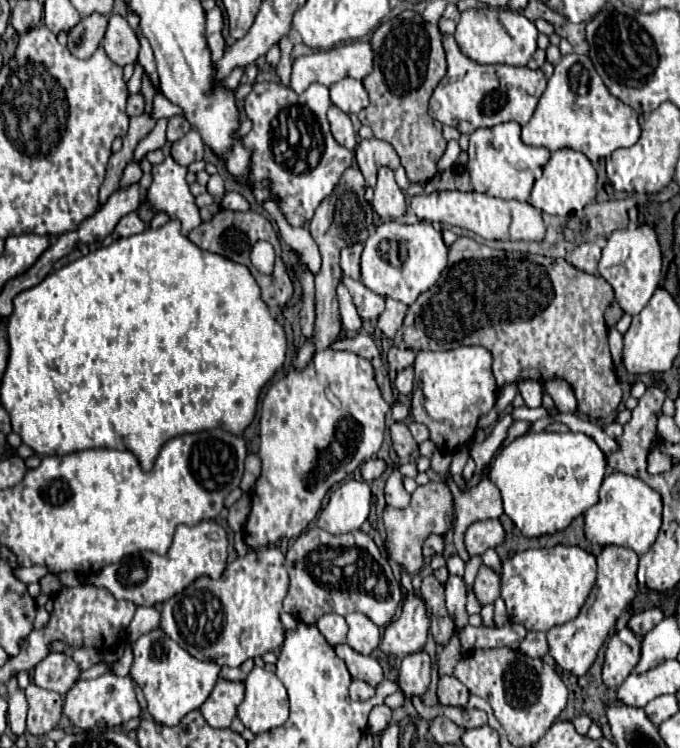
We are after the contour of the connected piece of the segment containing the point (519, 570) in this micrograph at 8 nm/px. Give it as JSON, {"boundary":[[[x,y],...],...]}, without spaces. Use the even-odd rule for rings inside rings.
{"boundary":[[[556,545],[550,549],[528,549],[516,553],[514,557],[504,561],[502,569],[502,599],[508,609],[508,617],[512,623],[524,625],[528,631],[548,631],[554,625],[562,625],[572,621],[582,609],[586,597],[590,595],[596,583],[596,557],[580,547]]]}

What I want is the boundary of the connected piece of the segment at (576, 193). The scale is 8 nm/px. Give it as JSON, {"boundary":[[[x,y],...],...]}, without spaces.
{"boundary":[[[560,149],[552,153],[548,165],[544,167],[542,177],[536,179],[528,203],[550,215],[568,215],[572,211],[584,209],[588,203],[594,201],[594,197],[596,197],[596,171],[590,159],[580,151]]]}

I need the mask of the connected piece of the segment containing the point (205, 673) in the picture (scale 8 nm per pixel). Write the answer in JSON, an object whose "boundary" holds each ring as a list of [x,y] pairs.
{"boundary":[[[160,627],[138,637],[132,645],[132,655],[134,663],[130,669],[130,677],[142,687],[148,711],[154,717],[154,721],[168,727],[178,725],[188,711],[200,709],[200,705],[208,699],[220,675],[218,663],[194,659],[176,641],[172,641]]]}

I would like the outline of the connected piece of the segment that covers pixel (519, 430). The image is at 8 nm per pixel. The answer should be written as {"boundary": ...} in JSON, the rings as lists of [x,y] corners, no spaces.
{"boundary":[[[514,421],[514,423],[510,425],[510,429],[508,429],[508,435],[506,435],[506,439],[502,441],[502,445],[508,445],[508,443],[514,441],[516,437],[530,433],[530,427],[532,427],[530,421]]]}

